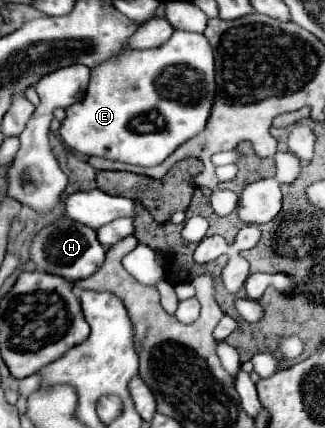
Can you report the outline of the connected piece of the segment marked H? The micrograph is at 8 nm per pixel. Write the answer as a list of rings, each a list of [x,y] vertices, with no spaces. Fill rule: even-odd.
[[[61,216],[53,224],[41,228],[35,234],[31,248],[29,248],[29,256],[35,262],[37,270],[57,274],[69,282],[75,282],[75,280],[91,276],[93,272],[99,270],[99,266],[105,260],[105,248],[99,244],[93,228],[83,226],[79,222],[73,222],[67,216]]]

